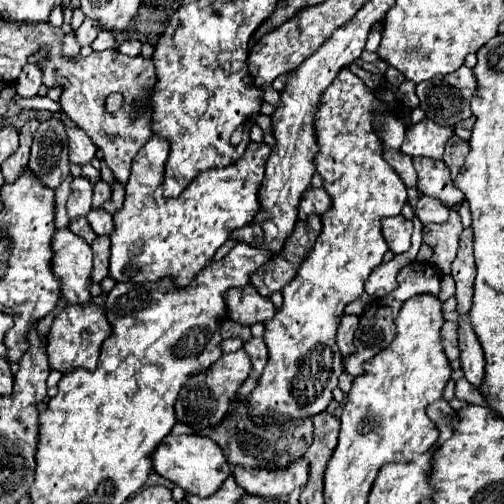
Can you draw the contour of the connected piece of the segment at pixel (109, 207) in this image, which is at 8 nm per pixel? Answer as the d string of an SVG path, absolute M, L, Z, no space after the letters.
M115 180L113 190L111 190L111 200L109 200L109 204L103 204L103 208L105 208L109 214L113 214L115 210L119 210L119 208L123 206L123 196L125 196L125 190L123 190L121 182Z

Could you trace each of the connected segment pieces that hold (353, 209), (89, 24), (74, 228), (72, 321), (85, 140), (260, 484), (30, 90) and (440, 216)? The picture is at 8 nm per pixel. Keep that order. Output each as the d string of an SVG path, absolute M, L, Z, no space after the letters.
M345 68L321 96L321 104L315 112L315 138L319 146L319 152L315 156L315 168L317 174L321 174L323 178L323 188L331 196L331 208L321 214L323 228L315 240L313 250L301 262L295 278L281 290L281 308L275 312L273 320L265 322L263 340L267 344L269 360L257 380L257 386L247 396L247 412L257 426L273 424L275 416L283 416L291 422L301 422L305 418L321 414L333 398L331 392L337 388L337 378L343 372L343 358L335 342L335 332L339 328L343 308L363 294L363 284L367 276L383 262L387 244L381 236L381 218L397 216L407 202L405 184L401 182L397 172L383 160L383 146L373 128L373 114L385 110L391 108L377 100L349 68Z
M85 18L83 20L83 24L79 26L79 30L77 30L77 42L79 42L79 46L85 46L85 44L91 44L95 38L97 38L97 34L101 32L101 26L95 22L95 20L89 20L89 18Z
M81 216L81 218L77 218L77 220L71 220L67 228L69 228L73 234L81 236L87 244L89 244L89 242L93 242L93 240L95 240L95 236L97 236L97 234L91 230L91 226L89 226L89 222L87 222L87 218L85 218L85 216Z
M95 302L93 304L67 304L55 316L51 324L51 332L47 336L47 356L49 356L51 370L59 370L63 374L79 366L87 370L95 370L99 348L109 334L111 334L111 326L101 306L97 306Z
M69 128L67 130L67 144L69 144L69 160L75 164L87 164L95 158L95 144L93 140L89 140L89 136L85 136L85 132L81 132L81 128Z
M299 458L289 464L285 470L267 472L267 470L249 470L235 466L233 476L237 484L251 496L285 496L295 488L307 482L307 460Z
M25 66L15 84L17 94L23 98L33 98L37 96L39 86L41 86L41 70L37 66Z
M419 196L419 202L417 202L417 208L415 208L415 214L419 218L419 222L423 226L427 224L441 224L441 222L447 222L449 218L449 208L433 198L427 198L427 196Z

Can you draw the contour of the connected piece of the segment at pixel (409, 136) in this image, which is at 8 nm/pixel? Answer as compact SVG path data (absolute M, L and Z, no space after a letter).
M423 120L407 128L405 140L401 144L401 152L409 156L425 156L425 158L441 158L445 142L453 130L437 126L433 120Z

